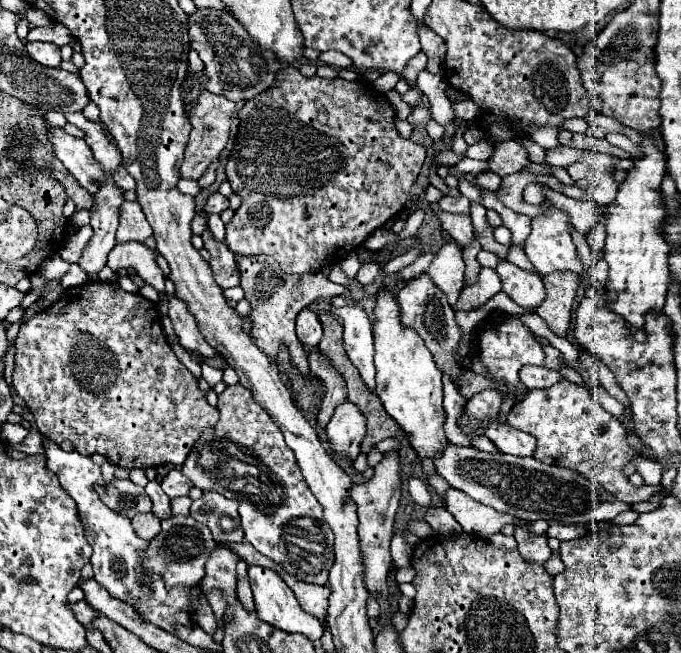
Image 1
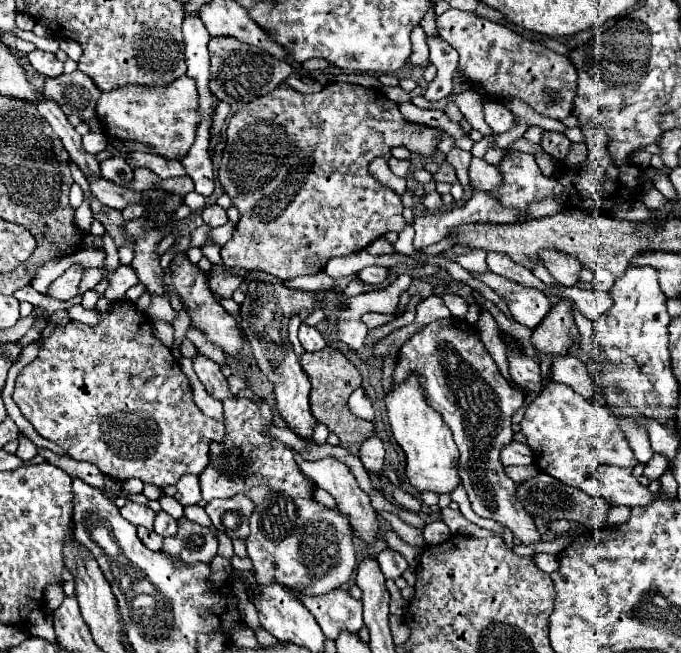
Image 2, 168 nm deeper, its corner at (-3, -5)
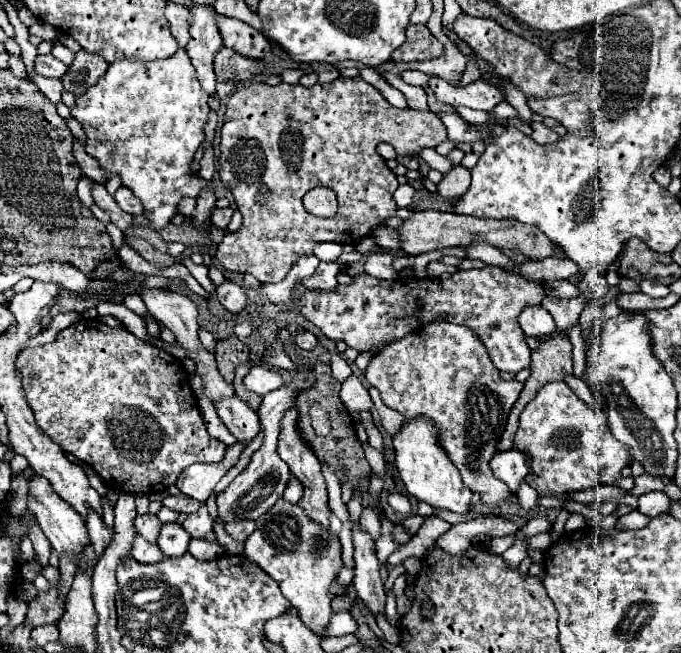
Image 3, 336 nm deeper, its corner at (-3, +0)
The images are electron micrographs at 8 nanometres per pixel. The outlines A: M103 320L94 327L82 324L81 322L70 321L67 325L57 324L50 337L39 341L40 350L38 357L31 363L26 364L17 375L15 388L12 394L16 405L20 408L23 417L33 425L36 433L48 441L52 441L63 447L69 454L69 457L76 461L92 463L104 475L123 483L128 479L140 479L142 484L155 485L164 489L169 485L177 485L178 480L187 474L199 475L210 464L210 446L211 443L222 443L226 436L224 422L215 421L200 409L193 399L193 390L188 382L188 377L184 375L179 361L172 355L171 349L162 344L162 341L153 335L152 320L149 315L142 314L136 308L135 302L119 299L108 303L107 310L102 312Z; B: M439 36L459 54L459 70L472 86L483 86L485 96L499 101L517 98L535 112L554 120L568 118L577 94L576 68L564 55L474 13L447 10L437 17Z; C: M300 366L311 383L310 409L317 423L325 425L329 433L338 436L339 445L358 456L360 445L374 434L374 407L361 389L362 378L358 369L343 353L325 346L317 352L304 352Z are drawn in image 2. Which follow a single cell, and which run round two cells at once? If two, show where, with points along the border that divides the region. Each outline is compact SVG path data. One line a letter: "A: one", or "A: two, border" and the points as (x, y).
A: one
B: one
C: two, border (360, 388), (357, 388), (347, 398), (349, 410), (358, 418), (372, 422)

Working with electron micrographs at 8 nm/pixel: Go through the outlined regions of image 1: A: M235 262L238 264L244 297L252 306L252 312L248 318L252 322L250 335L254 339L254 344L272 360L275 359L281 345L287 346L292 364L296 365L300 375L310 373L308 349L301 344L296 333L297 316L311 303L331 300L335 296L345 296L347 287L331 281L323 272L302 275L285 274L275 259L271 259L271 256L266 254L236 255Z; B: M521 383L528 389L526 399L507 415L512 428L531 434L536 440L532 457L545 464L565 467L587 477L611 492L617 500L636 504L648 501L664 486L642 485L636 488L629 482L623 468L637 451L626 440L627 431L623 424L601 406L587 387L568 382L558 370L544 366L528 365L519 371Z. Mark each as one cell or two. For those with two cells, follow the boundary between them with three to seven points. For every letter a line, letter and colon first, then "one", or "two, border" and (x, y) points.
A: one
B: two, border (564, 379), (549, 387), (530, 389), (528, 391)

